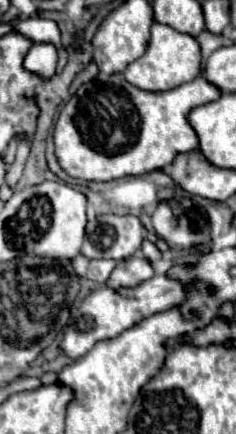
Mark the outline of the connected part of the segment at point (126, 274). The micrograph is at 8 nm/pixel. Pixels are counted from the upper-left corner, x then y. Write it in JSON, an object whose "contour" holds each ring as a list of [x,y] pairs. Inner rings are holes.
{"contour":[[[130,257],[120,261],[114,271],[110,273],[106,285],[112,289],[122,289],[122,287],[136,287],[142,281],[150,279],[154,275],[152,265],[146,259],[138,259],[138,257]]]}

